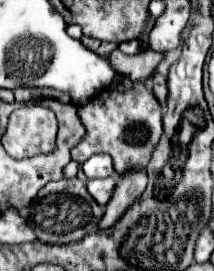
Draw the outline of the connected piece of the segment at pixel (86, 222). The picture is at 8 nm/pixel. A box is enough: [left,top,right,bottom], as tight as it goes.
[27,178,103,244]

